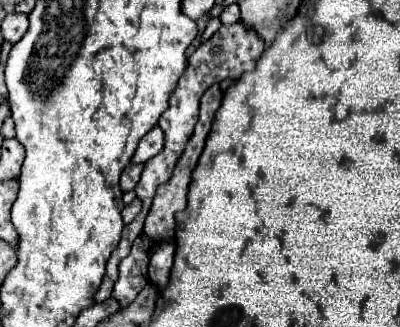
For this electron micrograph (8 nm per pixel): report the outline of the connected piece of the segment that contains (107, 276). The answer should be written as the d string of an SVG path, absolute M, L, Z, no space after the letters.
M240 22L236 24L230 24L230 26L222 26L208 42L204 42L188 60L188 66L184 70L184 74L180 76L176 88L172 90L170 94L170 106L168 110L160 116L158 120L158 126L164 130L164 148L160 154L156 154L154 158L150 158L146 164L144 164L144 170L142 170L142 178L140 182L136 184L136 196L142 200L142 210L140 214L124 226L122 230L122 240L120 240L120 246L116 248L116 252L112 252L108 264L106 264L106 272L104 272L104 278L102 278L102 284L98 288L98 292L94 294L94 302L104 302L106 298L110 298L112 294L112 288L114 288L114 282L118 280L118 264L124 256L128 256L130 248L132 248L132 242L136 240L138 234L142 234L142 226L144 226L144 220L150 212L150 206L152 206L152 200L154 200L154 194L156 194L156 188L164 182L170 180L172 176L172 170L180 158L180 154L184 152L184 146L188 142L188 138L192 136L192 130L196 126L196 120L198 120L198 100L200 96L212 86L212 84L218 84L222 82L224 78L238 78L242 72L248 72L252 68L256 68L256 62L260 58L260 54L264 52L264 42L256 36L256 32L248 32L248 28L244 28Z

